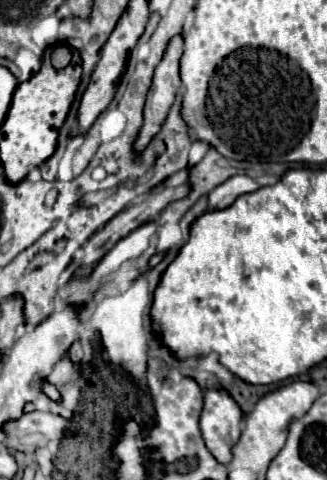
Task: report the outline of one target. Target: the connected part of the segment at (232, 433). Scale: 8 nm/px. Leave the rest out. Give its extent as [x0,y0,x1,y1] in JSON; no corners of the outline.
[200,390,242,464]

